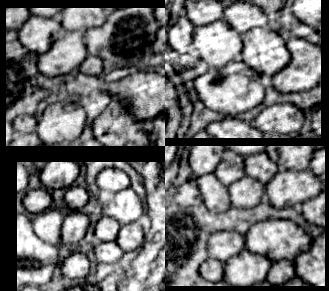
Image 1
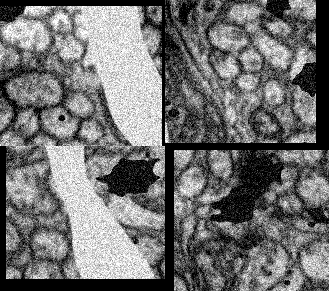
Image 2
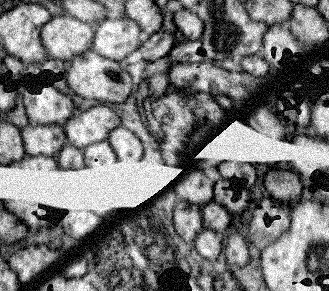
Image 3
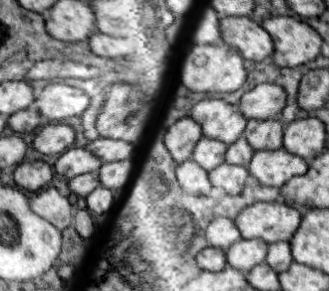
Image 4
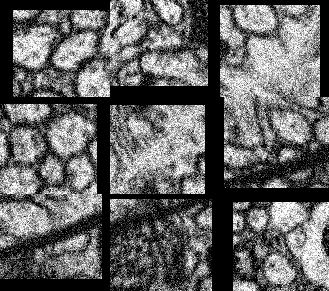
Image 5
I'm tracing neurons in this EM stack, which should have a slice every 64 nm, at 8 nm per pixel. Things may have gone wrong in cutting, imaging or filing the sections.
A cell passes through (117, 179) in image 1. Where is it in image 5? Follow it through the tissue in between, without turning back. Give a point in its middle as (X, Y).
(236, 157)

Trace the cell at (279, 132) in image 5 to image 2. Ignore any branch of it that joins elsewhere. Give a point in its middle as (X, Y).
(320, 261)

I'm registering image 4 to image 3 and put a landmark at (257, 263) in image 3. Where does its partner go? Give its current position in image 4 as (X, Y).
(64, 241)

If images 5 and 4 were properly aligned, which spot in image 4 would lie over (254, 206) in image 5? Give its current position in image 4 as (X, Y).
(90, 206)

